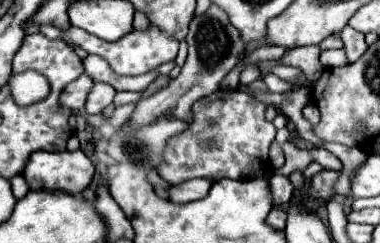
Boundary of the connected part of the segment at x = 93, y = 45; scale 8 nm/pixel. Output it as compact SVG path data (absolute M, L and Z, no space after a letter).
M43 24L43 26L39 28L39 32L43 32L43 34L45 34L47 38L51 38L51 40L63 40L63 42L67 42L69 46L77 46L77 48L87 50L89 54L97 54L97 56L105 58L107 64L113 68L113 72L117 72L119 76L139 76L139 74L145 74L145 72L149 72L149 70L155 70L155 68L159 68L161 64L175 60L177 50L179 50L179 42L177 42L171 34L163 32L161 28L157 28L157 26L153 26L153 24L149 24L147 30L137 30L137 28L133 28L127 36L123 36L123 38L117 40L117 42L105 42L105 40L101 40L101 38L97 38L97 36L85 32L85 30L79 30L79 28L75 28L75 26L71 26L71 28L67 28L67 30L59 30L59 28L51 26L51 24Z

